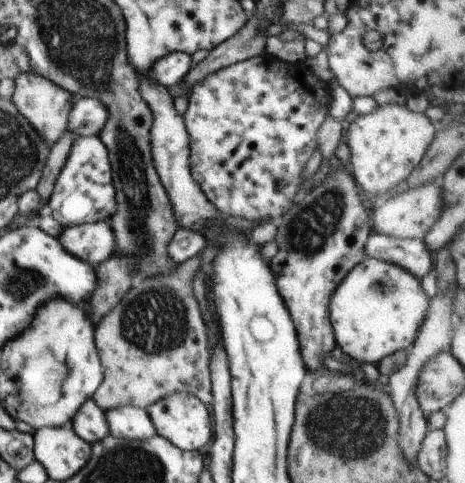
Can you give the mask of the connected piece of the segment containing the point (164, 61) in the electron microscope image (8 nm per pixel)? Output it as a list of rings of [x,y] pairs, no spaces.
[[[173,52],[154,62],[154,66],[146,72],[146,78],[152,82],[173,90],[190,72],[192,57],[188,53]]]

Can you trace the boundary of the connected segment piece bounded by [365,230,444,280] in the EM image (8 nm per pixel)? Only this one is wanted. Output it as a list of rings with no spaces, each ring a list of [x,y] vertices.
[[[373,230],[367,238],[365,254],[370,258],[400,266],[418,280],[423,280],[434,267],[444,266],[428,252],[423,239],[392,238]]]

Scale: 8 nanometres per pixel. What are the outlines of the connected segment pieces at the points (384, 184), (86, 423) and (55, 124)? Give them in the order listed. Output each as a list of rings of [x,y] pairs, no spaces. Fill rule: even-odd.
[[[388,103],[378,106],[376,112],[358,115],[345,125],[350,148],[352,176],[363,192],[372,196],[394,190],[410,176],[410,172],[424,158],[437,133],[436,125],[425,113],[412,112],[405,105]]]
[[[93,398],[82,404],[71,421],[74,432],[91,445],[109,435],[106,413],[98,408]]]
[[[20,74],[14,81],[15,91],[10,99],[24,115],[24,118],[34,127],[34,130],[37,130],[38,134],[50,146],[54,146],[68,129],[68,116],[72,110],[72,104],[74,104],[73,94],[53,83],[50,79],[37,74]]]

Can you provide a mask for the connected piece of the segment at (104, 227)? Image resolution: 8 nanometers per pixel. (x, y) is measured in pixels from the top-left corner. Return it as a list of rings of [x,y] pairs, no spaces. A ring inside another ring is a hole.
[[[109,221],[63,227],[57,239],[66,252],[95,266],[108,260],[117,248],[116,235]]]

